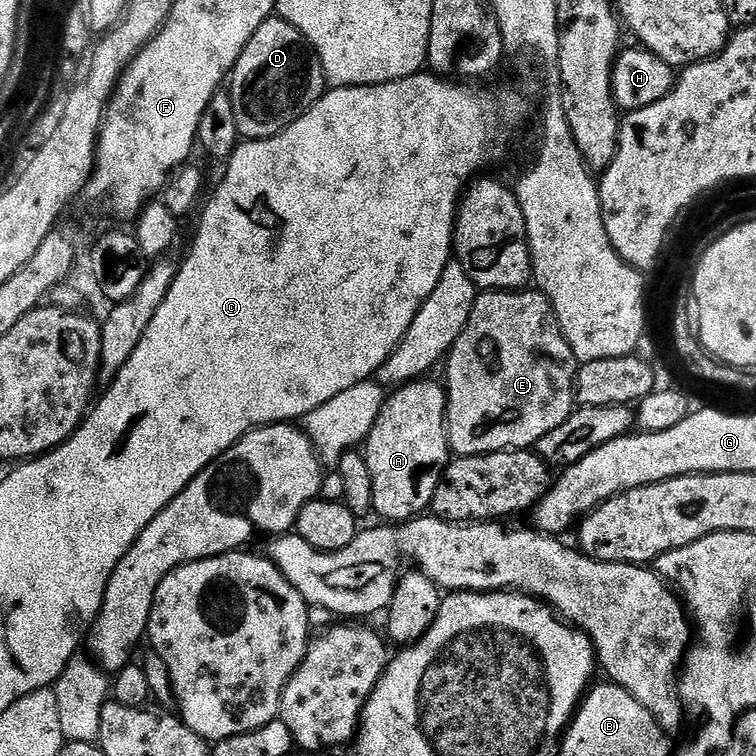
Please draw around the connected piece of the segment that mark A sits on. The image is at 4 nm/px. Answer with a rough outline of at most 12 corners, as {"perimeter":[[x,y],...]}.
{"perimeter":[[399,385],[362,445],[372,512],[431,509],[450,463],[445,385]]}

